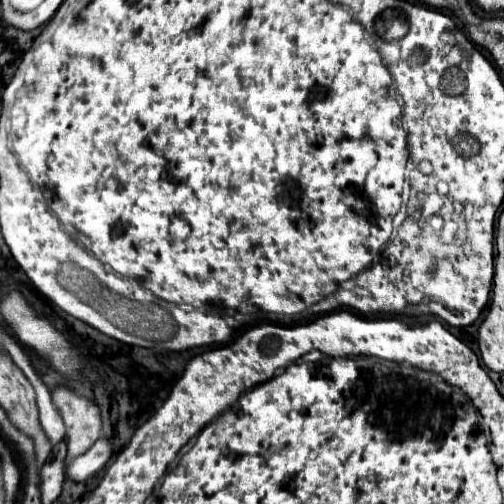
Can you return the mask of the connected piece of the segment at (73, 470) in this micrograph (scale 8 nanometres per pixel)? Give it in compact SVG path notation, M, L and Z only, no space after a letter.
M101 437L99 441L93 443L89 451L79 455L67 467L67 479L71 479L73 483L83 483L85 479L93 477L99 469L103 469L109 459L111 459L111 443L105 437Z

